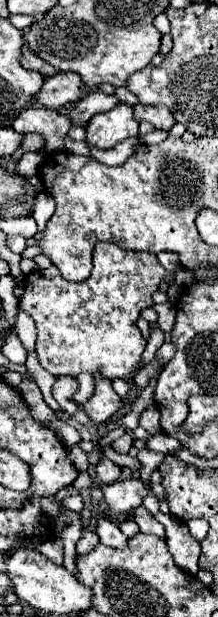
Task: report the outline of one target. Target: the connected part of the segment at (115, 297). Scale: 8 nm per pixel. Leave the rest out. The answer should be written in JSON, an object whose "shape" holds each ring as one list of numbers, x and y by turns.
{"shape":[[97,243,93,251,93,271,81,283,69,283,61,277,57,269,37,269,23,279,23,297,19,307,29,313,37,327,37,343,35,353,43,369,51,375,79,375,83,371,95,373,99,371,103,377,109,379,129,379,131,373,139,369,141,353,145,351,147,339,141,335,135,319,143,305,153,305,151,295,157,291,161,281,173,281,175,273,167,271,159,265,157,257,151,253,135,253,121,249,113,243]]}

